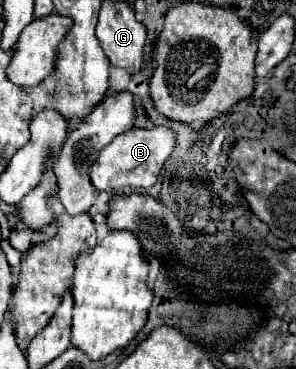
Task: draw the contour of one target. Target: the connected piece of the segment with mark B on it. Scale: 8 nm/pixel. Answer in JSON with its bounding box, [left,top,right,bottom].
[88,126,174,195]

